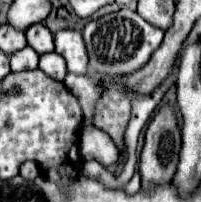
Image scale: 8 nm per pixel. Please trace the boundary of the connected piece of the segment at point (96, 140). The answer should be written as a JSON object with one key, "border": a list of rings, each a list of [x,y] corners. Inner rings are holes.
{"border":[[[91,126],[81,132],[79,140],[79,152],[83,160],[97,160],[103,166],[111,166],[119,158],[119,150],[113,144],[113,140],[99,128]]]}

